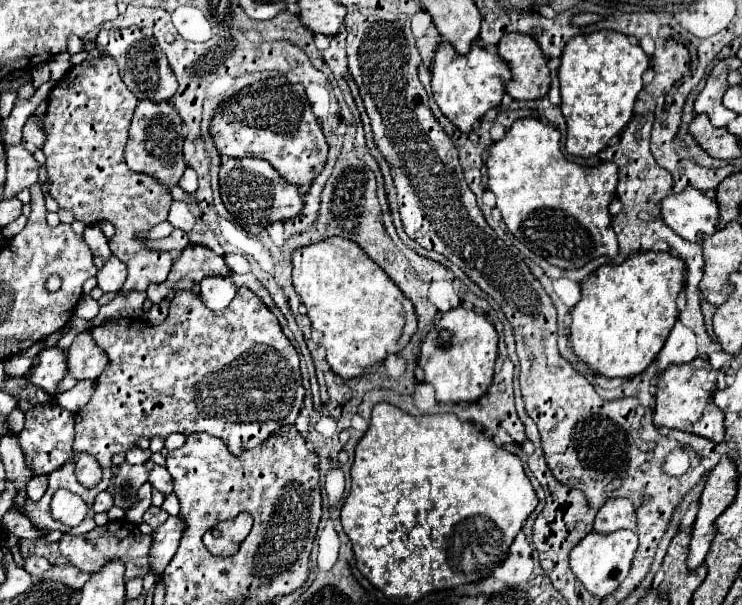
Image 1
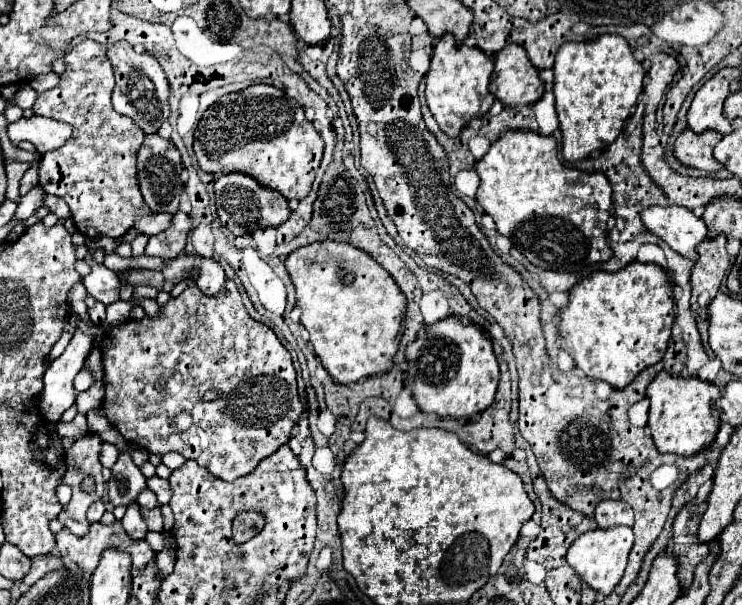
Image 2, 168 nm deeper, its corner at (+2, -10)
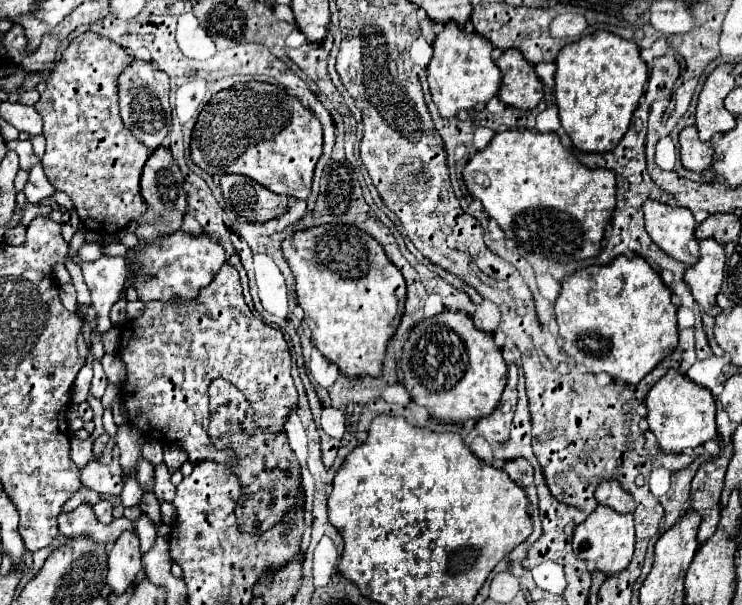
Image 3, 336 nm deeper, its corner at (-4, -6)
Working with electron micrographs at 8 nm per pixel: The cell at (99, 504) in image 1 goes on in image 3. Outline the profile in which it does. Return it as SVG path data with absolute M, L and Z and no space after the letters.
M100 500L94 506L94 512L96 512L96 516L98 516L100 522L104 522L104 524L110 524L112 522L112 504L108 500Z

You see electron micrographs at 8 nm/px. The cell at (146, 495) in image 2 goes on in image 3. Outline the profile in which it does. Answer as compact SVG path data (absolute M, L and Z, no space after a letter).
M140 458L140 460L136 462L136 470L138 470L138 482L140 482L142 490L152 490L154 466L152 466L146 458Z

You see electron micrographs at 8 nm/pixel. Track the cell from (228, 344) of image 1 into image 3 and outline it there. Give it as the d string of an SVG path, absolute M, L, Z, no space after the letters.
M228 262L214 276L212 284L192 302L146 302L144 312L122 328L120 358L128 368L128 380L122 386L122 394L130 422L142 430L148 426L148 438L178 444L194 464L214 460L230 468L234 462L232 452L212 450L212 446L208 446L208 386L212 380L224 378L242 390L254 408L254 418L260 428L282 430L284 418L298 402L294 380L290 376L288 344L278 328L264 324L250 312L242 296L238 270Z

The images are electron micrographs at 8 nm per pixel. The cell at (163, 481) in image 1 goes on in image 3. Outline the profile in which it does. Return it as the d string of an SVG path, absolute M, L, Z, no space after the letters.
M164 462L154 468L154 488L152 488L152 492L156 494L156 498L160 502L172 502L174 500L176 488L170 482L170 472L168 472L168 468L166 468Z

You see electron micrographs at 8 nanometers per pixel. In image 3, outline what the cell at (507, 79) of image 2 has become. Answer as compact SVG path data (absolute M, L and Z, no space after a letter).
M506 50L496 64L502 72L502 86L498 90L500 102L520 110L536 108L542 100L544 88L534 66L518 50Z

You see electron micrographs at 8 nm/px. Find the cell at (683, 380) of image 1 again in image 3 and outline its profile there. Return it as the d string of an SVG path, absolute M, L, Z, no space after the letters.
M668 370L668 374L650 388L644 404L648 408L646 420L650 432L658 438L664 452L682 452L686 448L696 448L718 436L716 404L712 392L694 384L688 376L682 376L676 370Z

